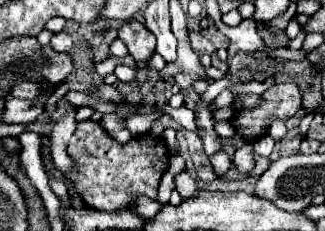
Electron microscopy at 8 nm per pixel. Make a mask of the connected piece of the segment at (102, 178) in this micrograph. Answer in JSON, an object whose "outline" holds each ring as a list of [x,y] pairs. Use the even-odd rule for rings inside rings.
{"outline":[[[83,120],[77,124],[77,130],[69,140],[67,152],[77,164],[77,170],[67,174],[67,178],[75,182],[75,188],[87,206],[107,212],[129,206],[137,194],[145,194],[155,200],[157,186],[169,164],[163,138],[135,136],[121,146],[107,134],[103,126],[93,124],[91,120]]]}

